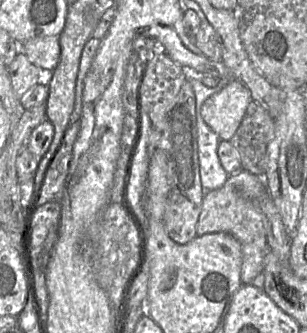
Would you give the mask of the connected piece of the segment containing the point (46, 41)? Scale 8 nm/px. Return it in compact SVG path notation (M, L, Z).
M39 36L20 45L20 52L41 71L53 71L60 58L59 36Z

